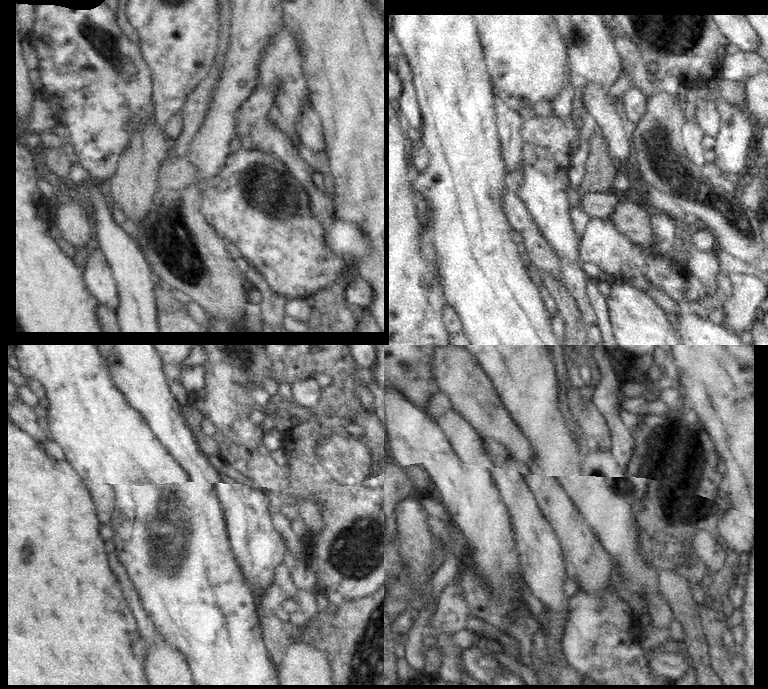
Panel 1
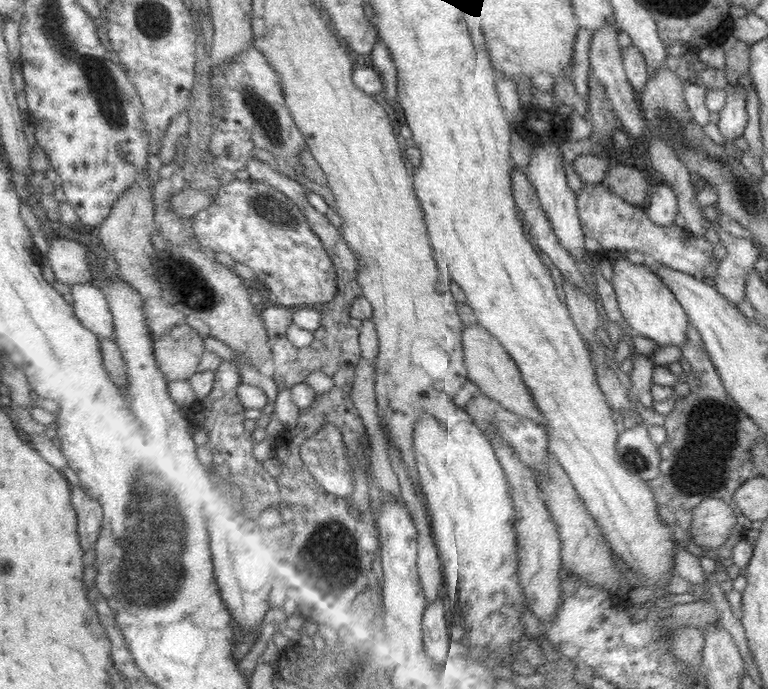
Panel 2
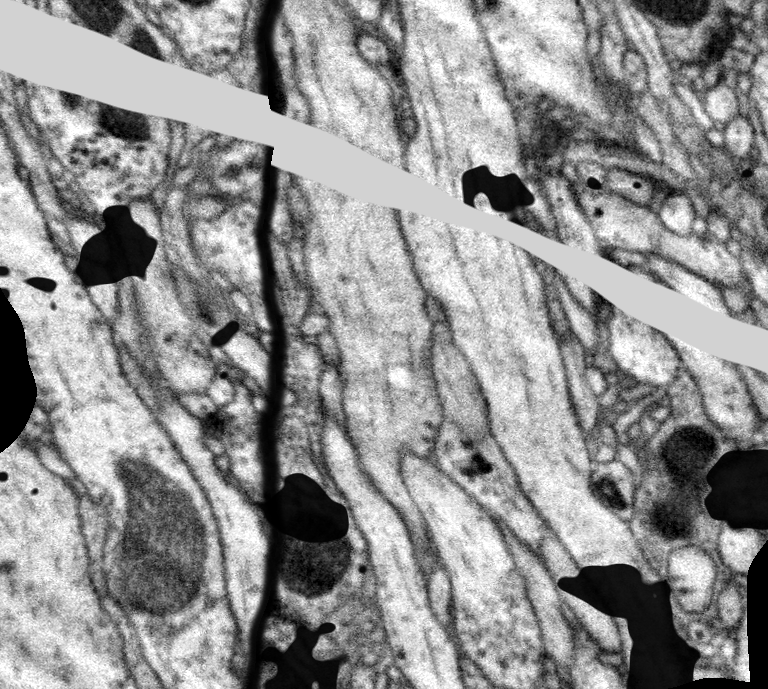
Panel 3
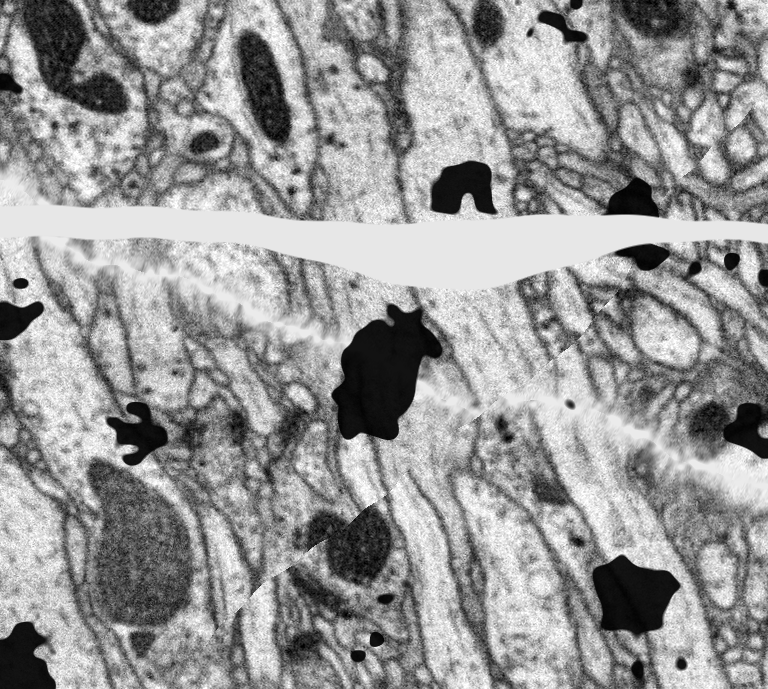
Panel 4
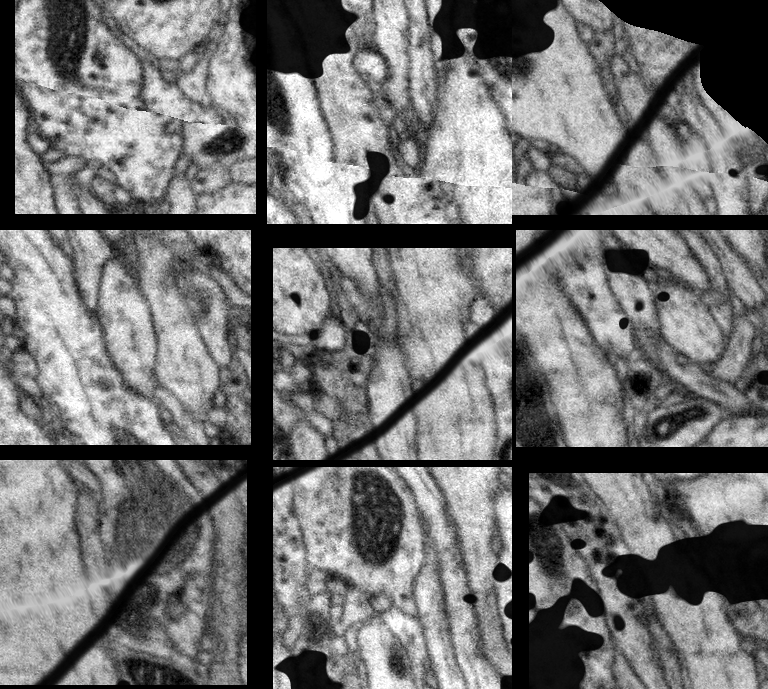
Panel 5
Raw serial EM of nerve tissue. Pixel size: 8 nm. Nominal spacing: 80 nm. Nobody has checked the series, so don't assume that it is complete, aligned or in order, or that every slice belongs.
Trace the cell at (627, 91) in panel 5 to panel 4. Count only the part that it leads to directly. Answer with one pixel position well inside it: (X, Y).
(634, 135)

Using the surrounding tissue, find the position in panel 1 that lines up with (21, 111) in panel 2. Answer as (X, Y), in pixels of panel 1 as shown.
(33, 83)

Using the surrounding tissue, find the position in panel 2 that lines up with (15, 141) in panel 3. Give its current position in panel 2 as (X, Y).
(7, 136)

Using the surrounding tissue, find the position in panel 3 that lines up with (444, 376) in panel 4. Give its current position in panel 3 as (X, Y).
(443, 354)

